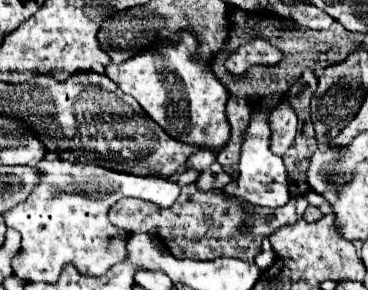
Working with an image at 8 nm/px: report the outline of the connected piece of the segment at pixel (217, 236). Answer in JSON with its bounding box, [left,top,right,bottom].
[111,184,307,262]

